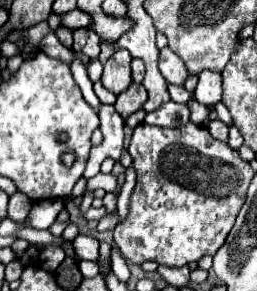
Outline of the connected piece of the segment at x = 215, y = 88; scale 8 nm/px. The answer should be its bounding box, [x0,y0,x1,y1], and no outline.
[195,73,221,107]

